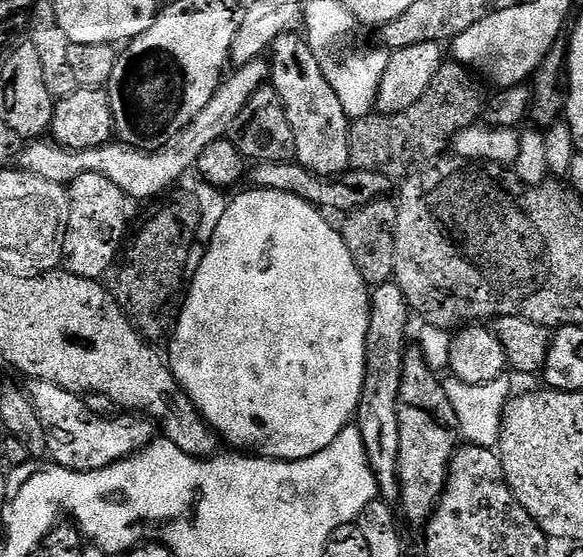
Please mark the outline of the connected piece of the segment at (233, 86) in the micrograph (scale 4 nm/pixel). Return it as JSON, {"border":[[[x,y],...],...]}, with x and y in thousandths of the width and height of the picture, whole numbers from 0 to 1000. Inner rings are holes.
{"border":[[[455,108],[427,110],[424,117],[410,117],[383,144],[374,160],[357,178],[357,192],[314,235],[312,244],[283,260],[280,268],[252,271],[230,268],[223,260],[190,257],[158,264],[156,268],[111,268],[108,260],[93,259],[86,250],[58,250],[51,260],[33,273],[27,289],[38,309],[53,311],[69,321],[82,321],[98,332],[118,334],[137,314],[163,311],[178,314],[178,321],[192,321],[206,343],[213,343],[232,363],[257,361],[292,339],[319,309],[338,298],[350,264],[370,257],[389,244],[388,239],[403,230],[408,208],[432,178],[439,162],[458,151],[467,124]]]}

